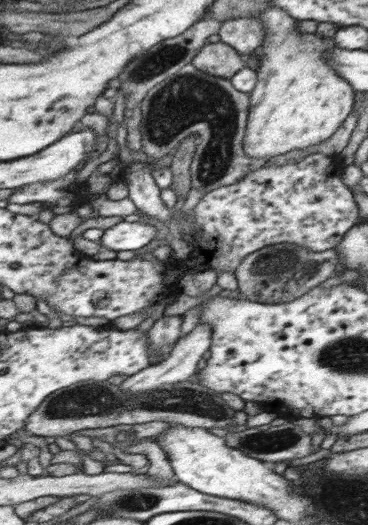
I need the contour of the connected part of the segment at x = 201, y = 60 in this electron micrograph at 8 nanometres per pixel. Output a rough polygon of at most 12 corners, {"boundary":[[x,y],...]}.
{"boundary":[[222,41],[194,56],[198,70],[231,79],[246,66],[241,53]]}

